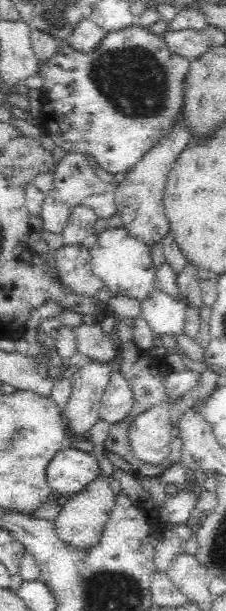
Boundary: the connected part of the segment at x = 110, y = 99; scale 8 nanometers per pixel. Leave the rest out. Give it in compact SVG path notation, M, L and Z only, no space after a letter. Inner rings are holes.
M136 22L121 31L107 33L89 53L75 50L68 39L63 39L51 59L38 62L38 73L43 75L40 121L44 124L45 133L65 151L91 155L103 171L113 175L126 174L172 130L174 117L183 107L183 83L190 61L173 53L163 38Z

